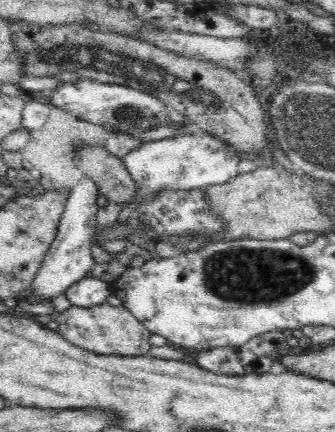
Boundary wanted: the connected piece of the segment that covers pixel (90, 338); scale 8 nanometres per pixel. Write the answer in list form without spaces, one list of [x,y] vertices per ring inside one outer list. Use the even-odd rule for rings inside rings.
[[[107,302],[90,308],[71,305],[61,314],[54,312],[49,319],[60,325],[58,331],[68,342],[96,354],[142,356],[149,354],[151,348],[151,332],[123,306],[111,306]]]

